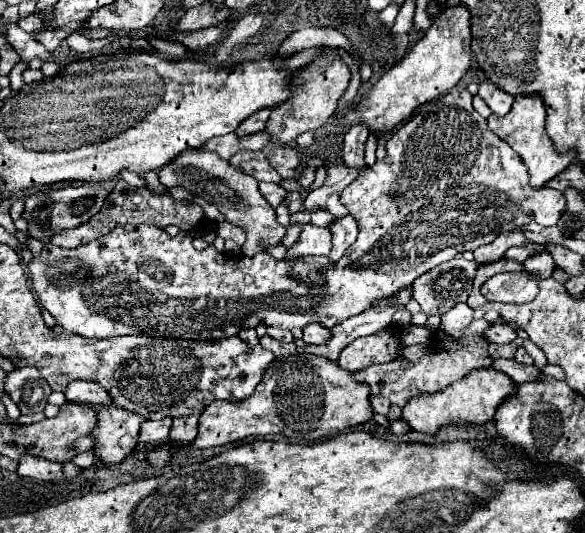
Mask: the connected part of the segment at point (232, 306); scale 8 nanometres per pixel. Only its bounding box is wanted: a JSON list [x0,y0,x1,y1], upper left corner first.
[27,87,565,341]

